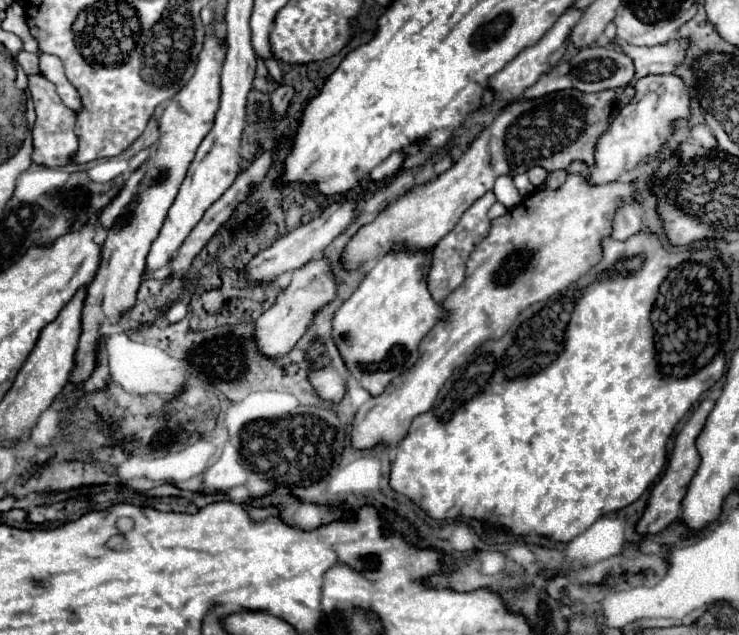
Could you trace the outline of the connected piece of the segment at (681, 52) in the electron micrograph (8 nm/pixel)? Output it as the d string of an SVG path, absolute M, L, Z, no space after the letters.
M673 40L669 44L663 44L663 46L653 46L653 48L639 48L639 46L631 46L631 44L625 44L625 42L619 42L619 48L623 54L627 54L633 64L635 64L635 76L633 76L633 82L635 84L639 78L645 78L647 74L671 74L675 70L675 66L683 60L685 56L685 42L683 40Z

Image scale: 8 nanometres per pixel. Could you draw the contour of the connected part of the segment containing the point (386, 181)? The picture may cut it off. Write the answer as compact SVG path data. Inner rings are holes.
M393 152L387 160L383 160L377 168L371 170L369 180L373 184L381 186L381 190L387 188L387 186L391 186L403 174L403 160L405 160L403 152Z

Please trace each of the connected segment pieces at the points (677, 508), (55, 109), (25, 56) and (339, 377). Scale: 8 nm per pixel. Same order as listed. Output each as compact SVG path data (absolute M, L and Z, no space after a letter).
M703 400L703 402L697 406L697 410L691 414L691 418L687 420L687 424L683 426L683 430L677 434L673 452L671 452L671 456L669 456L667 470L665 470L665 474L661 476L661 480L653 486L651 496L649 496L649 502L647 502L647 508L645 508L643 516L639 518L637 526L635 526L637 534L641 534L641 536L659 534L659 532L663 532L671 522L675 522L675 520L681 518L681 510L683 510L683 508L681 508L681 500L683 500L683 496L685 496L685 492L687 492L687 486L689 486L693 474L695 474L697 468L699 468L699 462L701 462L701 458L699 458L699 454L697 454L697 448L695 448L695 438L697 438L699 432L703 430L705 420L707 420L709 412L713 410L713 406L715 406L713 400Z
M29 76L29 92L33 96L37 112L37 122L33 126L33 162L51 168L65 166L69 162L69 156L73 156L77 150L77 136L73 132L77 114L61 102L55 86L45 76Z
M21 50L17 56L15 56L15 59L27 75L41 74L41 70L39 70L39 59L36 53Z
M329 362L323 368L311 368L309 370L309 382L315 388L315 392L319 394L319 398L335 402L335 404L341 402L345 392L347 392L345 378L333 362Z

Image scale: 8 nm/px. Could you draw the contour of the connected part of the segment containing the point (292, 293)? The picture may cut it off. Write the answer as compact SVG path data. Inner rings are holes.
M315 258L307 262L303 268L295 270L289 286L277 296L277 302L255 322L255 344L259 346L259 354L267 360L275 360L289 354L297 340L305 334L315 312L335 298L335 290L337 282L331 274L327 258Z

